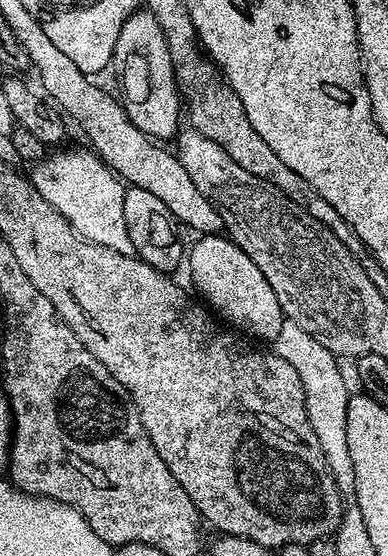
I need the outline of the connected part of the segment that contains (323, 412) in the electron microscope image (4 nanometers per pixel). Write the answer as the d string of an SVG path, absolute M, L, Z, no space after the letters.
M286 320L283 321L280 332L274 337L272 343L274 353L280 356L280 360L288 360L296 373L300 375L300 384L304 384L304 404L308 412L308 424L312 424L312 432L316 432L316 440L320 440L320 448L324 451L324 460L328 464L330 474L334 477L334 483L343 499L350 500L354 497L354 465L350 459L350 453L346 451L346 405L350 399L348 389L346 390L346 378L338 367L339 359L331 350L324 348L320 340L316 340L300 324Z

